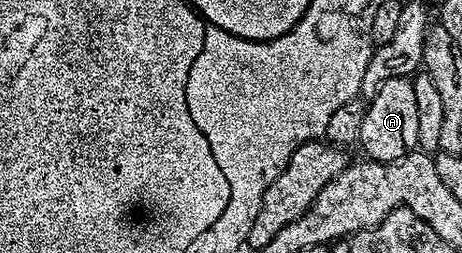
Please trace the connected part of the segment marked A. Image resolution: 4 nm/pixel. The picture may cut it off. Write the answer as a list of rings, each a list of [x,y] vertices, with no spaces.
[[[406,77],[385,79],[375,90],[373,99],[369,100],[365,108],[366,116],[360,125],[358,143],[367,151],[369,158],[375,163],[398,163],[406,158],[418,147],[418,134],[420,133],[420,117],[416,107],[416,89],[413,82]]]

